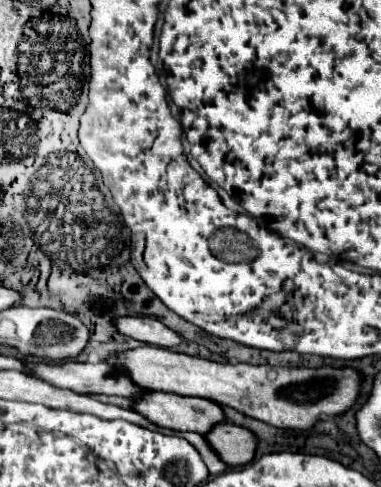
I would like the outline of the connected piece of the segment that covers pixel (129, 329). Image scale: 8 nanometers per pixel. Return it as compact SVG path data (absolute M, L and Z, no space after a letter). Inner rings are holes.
M115 317L113 325L121 335L133 337L137 341L157 345L157 347L175 347L181 343L181 337L167 329L161 321L149 317Z

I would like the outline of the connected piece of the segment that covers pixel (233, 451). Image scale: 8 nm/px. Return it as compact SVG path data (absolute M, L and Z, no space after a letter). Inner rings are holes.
M221 421L213 425L211 431L203 437L209 443L209 447L219 455L219 459L229 467L247 465L255 455L257 439L245 427Z

